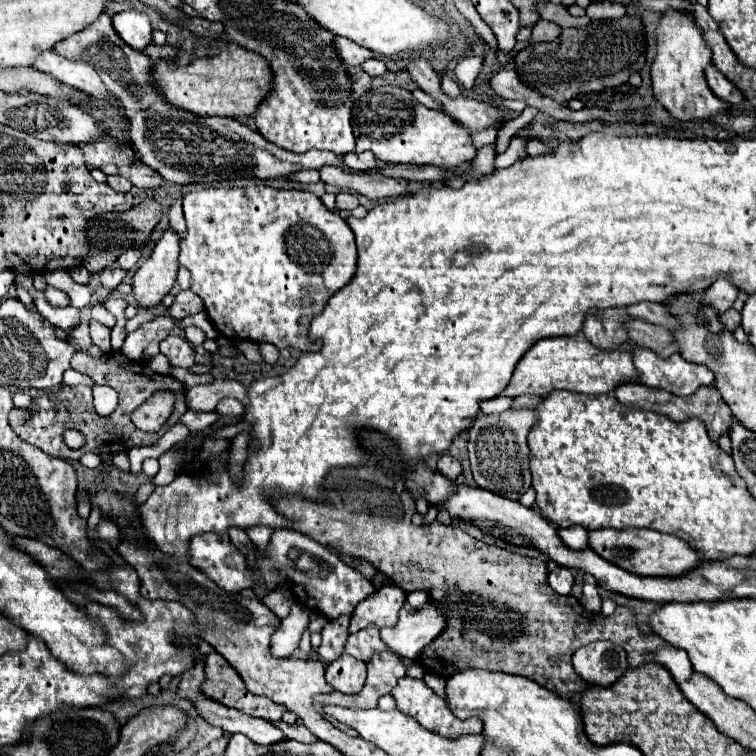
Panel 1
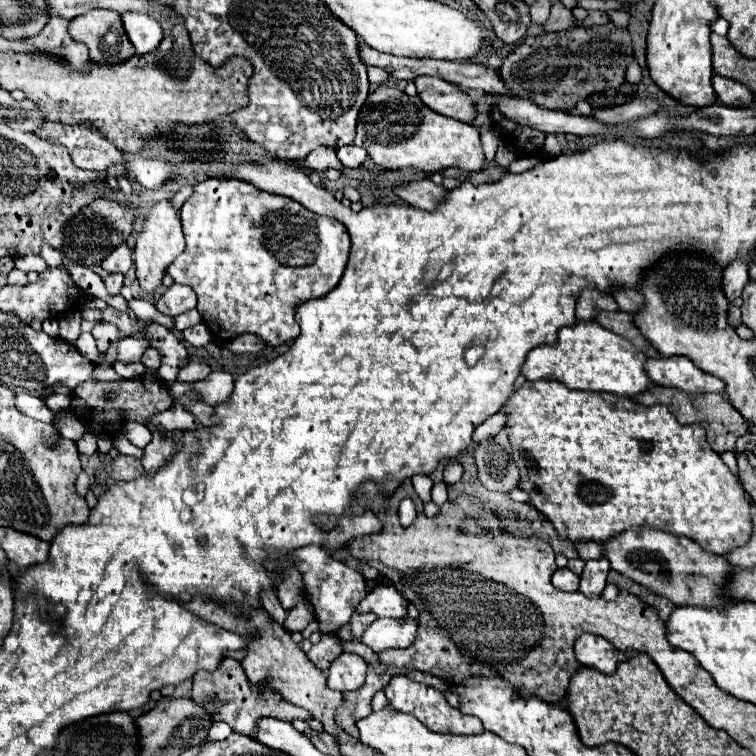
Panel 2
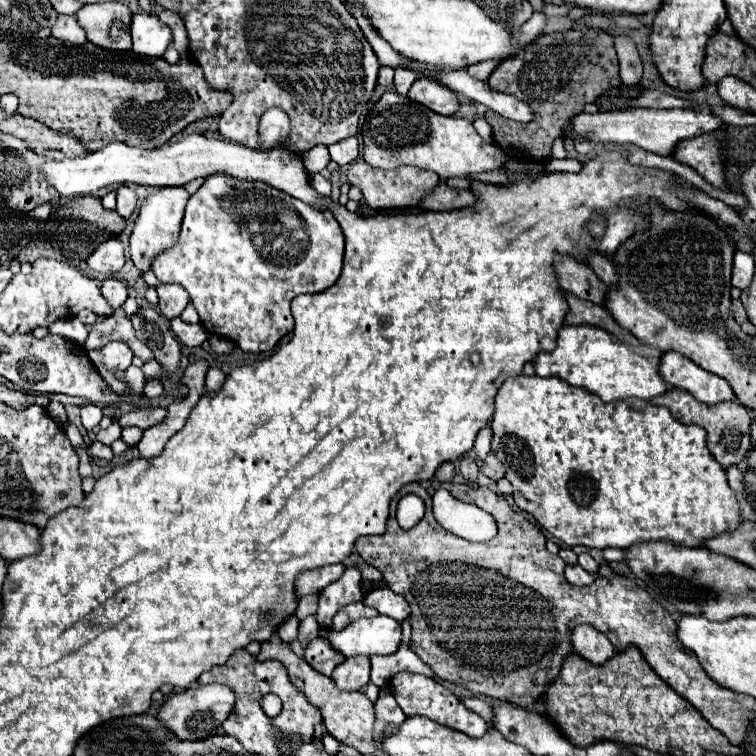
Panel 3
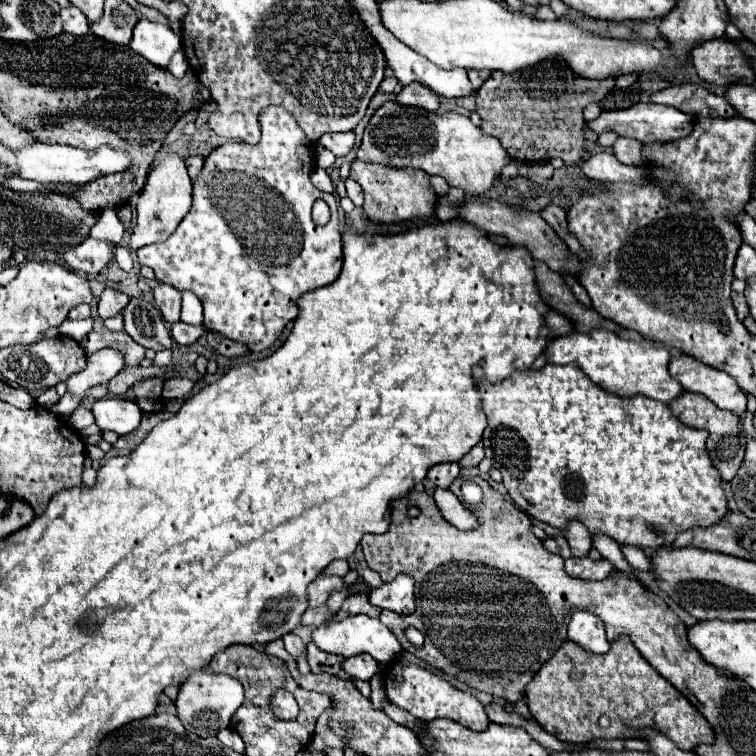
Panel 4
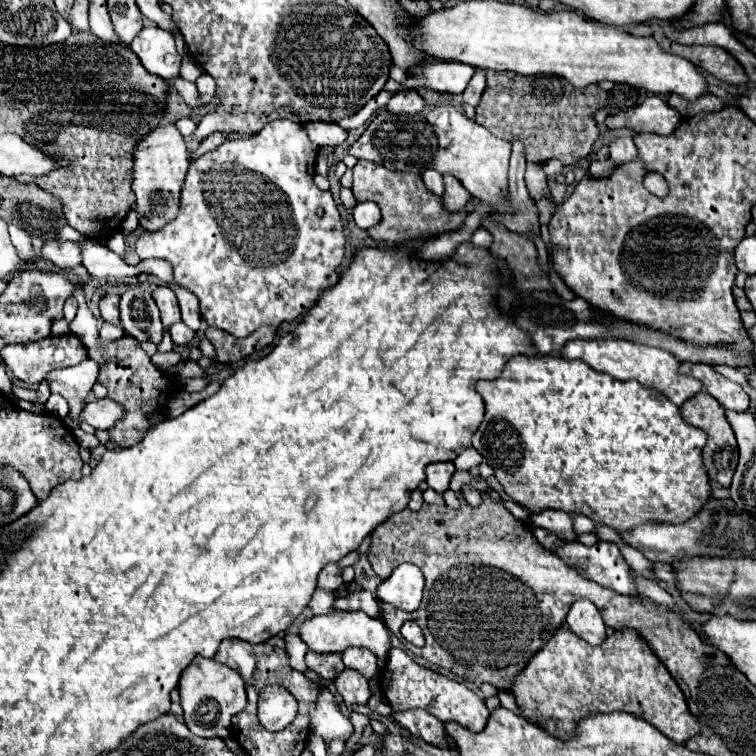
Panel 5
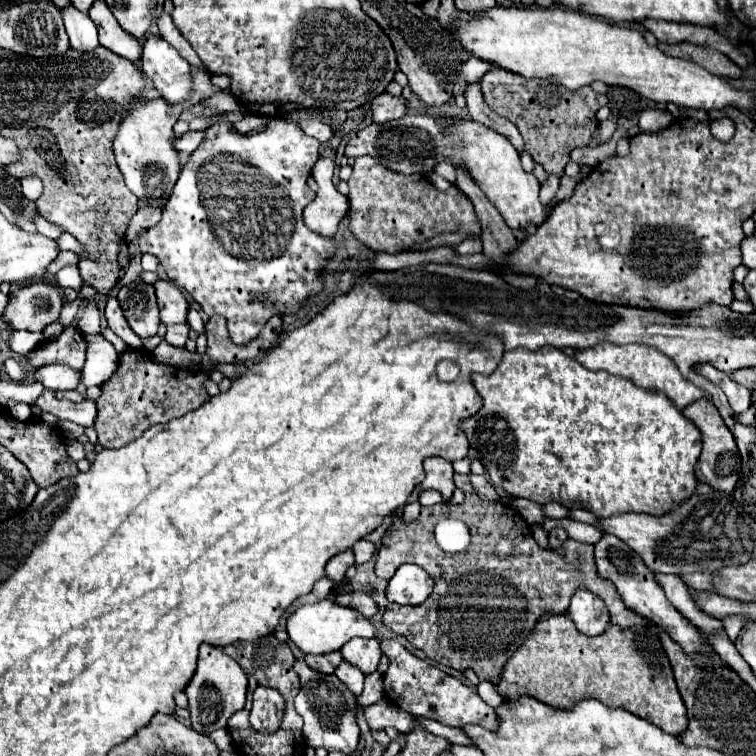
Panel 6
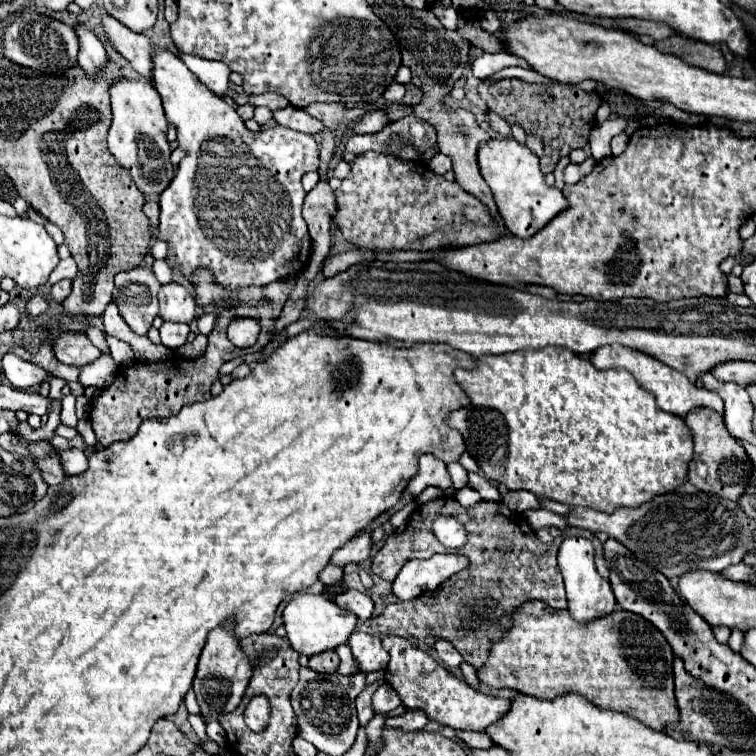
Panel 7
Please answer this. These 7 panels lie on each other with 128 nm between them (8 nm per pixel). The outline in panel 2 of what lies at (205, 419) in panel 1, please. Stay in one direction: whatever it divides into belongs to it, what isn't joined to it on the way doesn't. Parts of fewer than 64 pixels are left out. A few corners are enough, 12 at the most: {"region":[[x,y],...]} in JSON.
{"region":[[174,404],[156,412],[146,426],[166,430],[190,430],[198,420]]}

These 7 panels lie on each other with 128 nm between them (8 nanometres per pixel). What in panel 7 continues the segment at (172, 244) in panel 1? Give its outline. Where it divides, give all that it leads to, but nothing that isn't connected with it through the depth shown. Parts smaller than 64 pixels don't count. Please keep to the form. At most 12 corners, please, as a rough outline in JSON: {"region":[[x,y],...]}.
{"region":[[150,80],[110,86],[108,148],[144,194],[174,178]]}

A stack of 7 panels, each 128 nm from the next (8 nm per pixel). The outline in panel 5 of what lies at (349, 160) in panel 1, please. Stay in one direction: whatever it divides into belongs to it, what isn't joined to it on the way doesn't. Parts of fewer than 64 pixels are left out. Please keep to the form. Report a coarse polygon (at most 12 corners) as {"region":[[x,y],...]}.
{"region":[[308,122],[318,146],[338,146],[348,132],[334,122]]}

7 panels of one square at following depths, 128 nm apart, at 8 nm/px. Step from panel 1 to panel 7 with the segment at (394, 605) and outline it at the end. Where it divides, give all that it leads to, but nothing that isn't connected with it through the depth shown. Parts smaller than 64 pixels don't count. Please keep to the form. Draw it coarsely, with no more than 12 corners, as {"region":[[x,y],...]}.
{"region":[[462,554],[408,560],[394,580],[400,600],[418,598],[466,566]]}

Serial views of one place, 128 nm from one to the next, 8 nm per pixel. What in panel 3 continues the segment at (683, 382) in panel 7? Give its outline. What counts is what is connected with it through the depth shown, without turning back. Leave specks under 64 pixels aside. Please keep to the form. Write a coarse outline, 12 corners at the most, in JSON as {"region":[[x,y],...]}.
{"region":[[562,326],[534,358],[604,402],[668,390],[662,350],[596,326]]}

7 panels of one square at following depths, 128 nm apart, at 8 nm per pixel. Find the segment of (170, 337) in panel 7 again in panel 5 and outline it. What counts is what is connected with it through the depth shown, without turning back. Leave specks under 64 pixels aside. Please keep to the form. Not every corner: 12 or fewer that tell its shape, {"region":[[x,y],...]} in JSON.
{"region":[[184,322],[170,326],[176,346],[186,346],[194,338]]}

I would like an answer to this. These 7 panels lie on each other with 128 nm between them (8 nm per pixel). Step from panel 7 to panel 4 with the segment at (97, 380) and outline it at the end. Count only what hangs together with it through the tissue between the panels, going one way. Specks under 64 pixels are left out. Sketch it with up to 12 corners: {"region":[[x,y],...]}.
{"region":[[94,318],[66,320],[58,326],[62,336],[80,342],[94,328]]}

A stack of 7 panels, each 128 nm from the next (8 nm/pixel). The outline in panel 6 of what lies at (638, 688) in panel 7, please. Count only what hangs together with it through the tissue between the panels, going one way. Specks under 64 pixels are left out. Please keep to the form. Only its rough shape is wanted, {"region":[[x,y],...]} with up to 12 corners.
{"region":[[536,622],[496,690],[686,730],[660,628]]}

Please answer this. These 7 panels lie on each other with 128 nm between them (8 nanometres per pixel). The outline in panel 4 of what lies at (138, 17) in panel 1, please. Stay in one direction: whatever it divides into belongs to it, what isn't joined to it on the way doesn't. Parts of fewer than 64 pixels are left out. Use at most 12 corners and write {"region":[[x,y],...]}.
{"region":[[142,18],[130,48],[158,68],[168,68],[182,38],[168,26]]}

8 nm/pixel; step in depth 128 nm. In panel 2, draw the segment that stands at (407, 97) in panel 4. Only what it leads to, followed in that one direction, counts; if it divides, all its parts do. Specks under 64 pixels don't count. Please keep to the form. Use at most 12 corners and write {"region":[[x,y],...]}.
{"region":[[418,76],[420,100],[462,122],[476,116],[472,100],[456,84]]}

